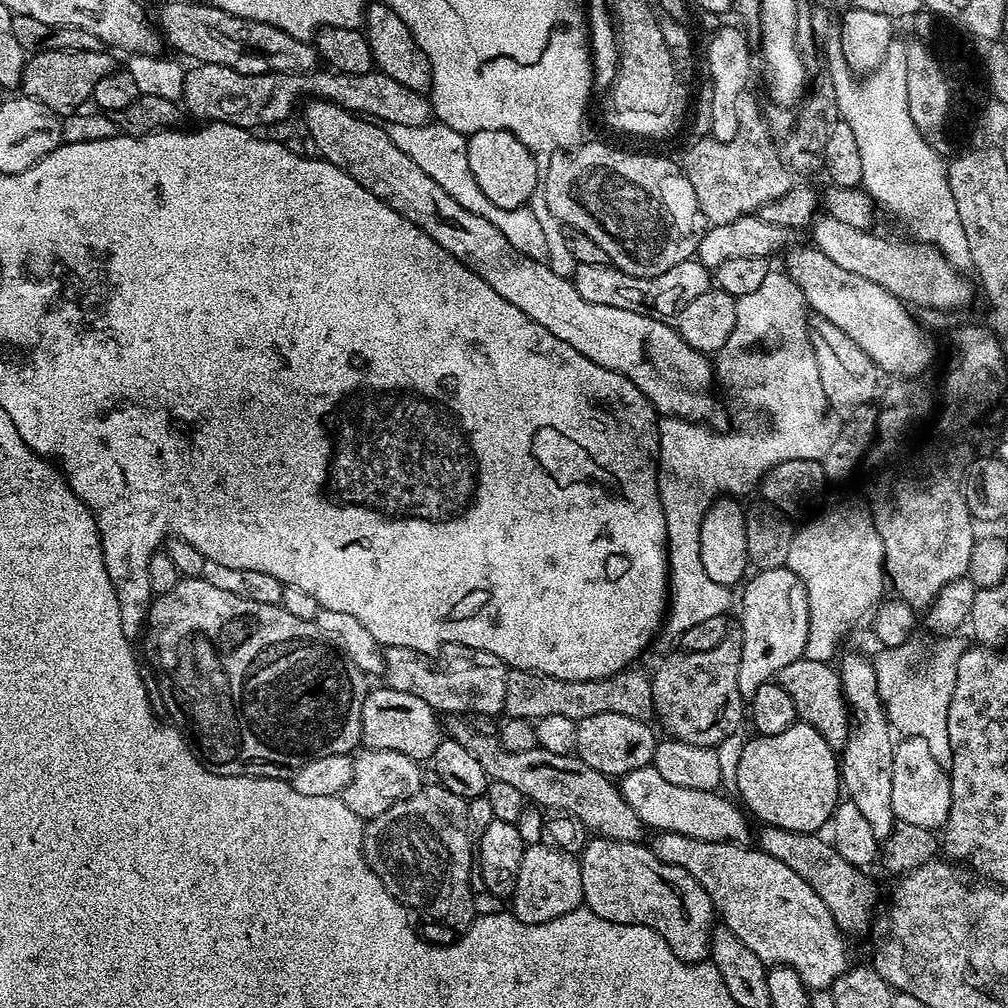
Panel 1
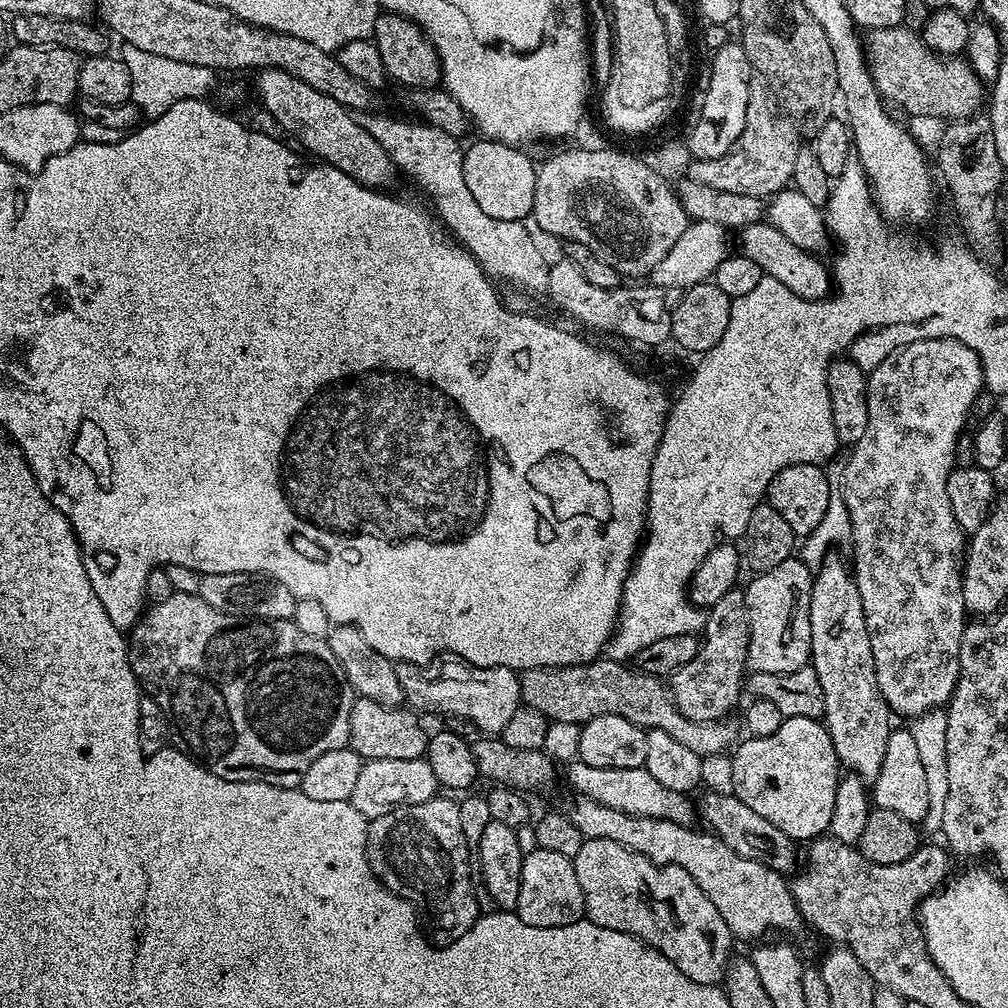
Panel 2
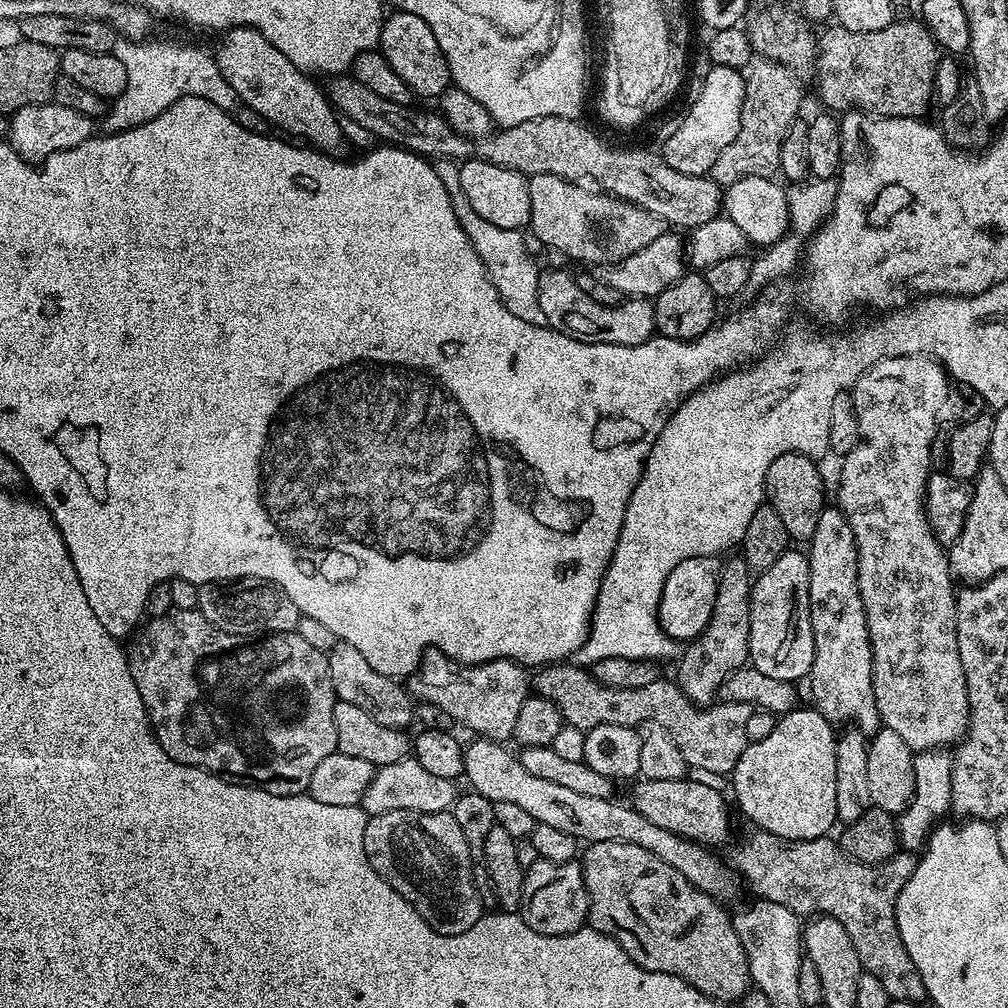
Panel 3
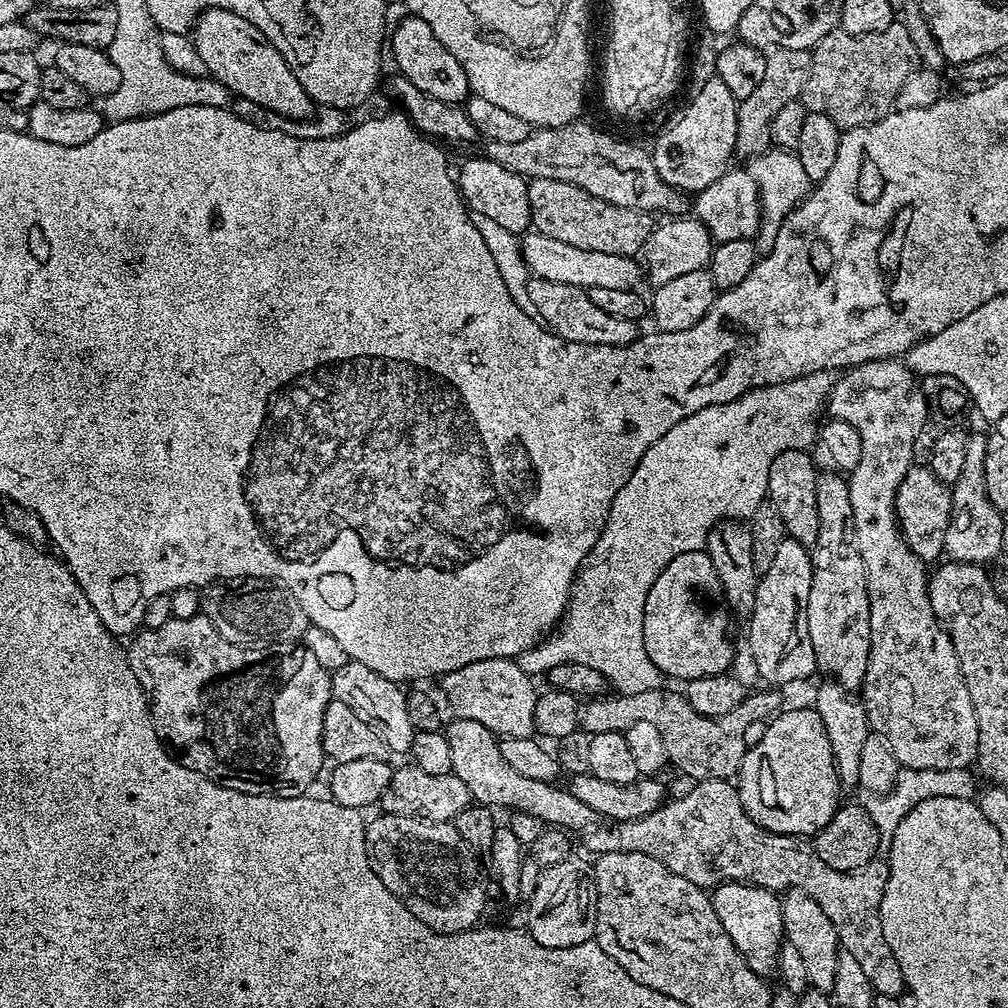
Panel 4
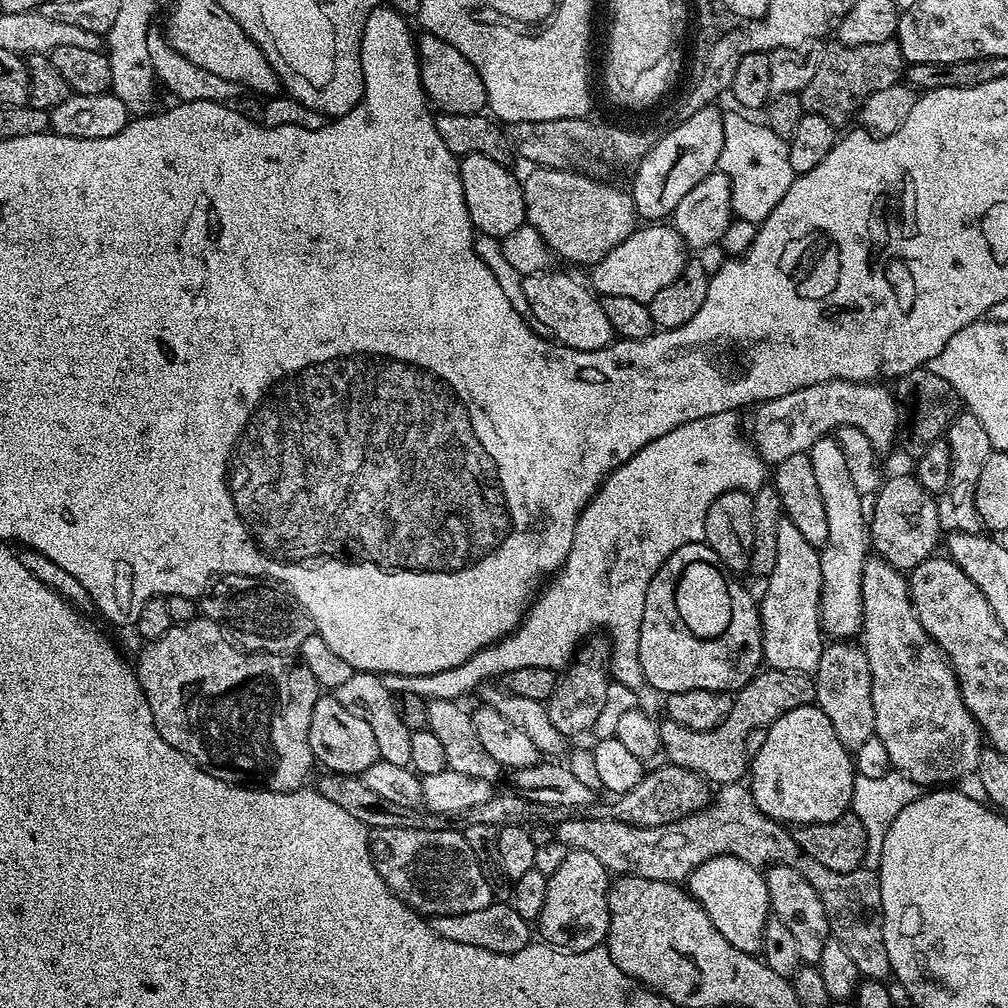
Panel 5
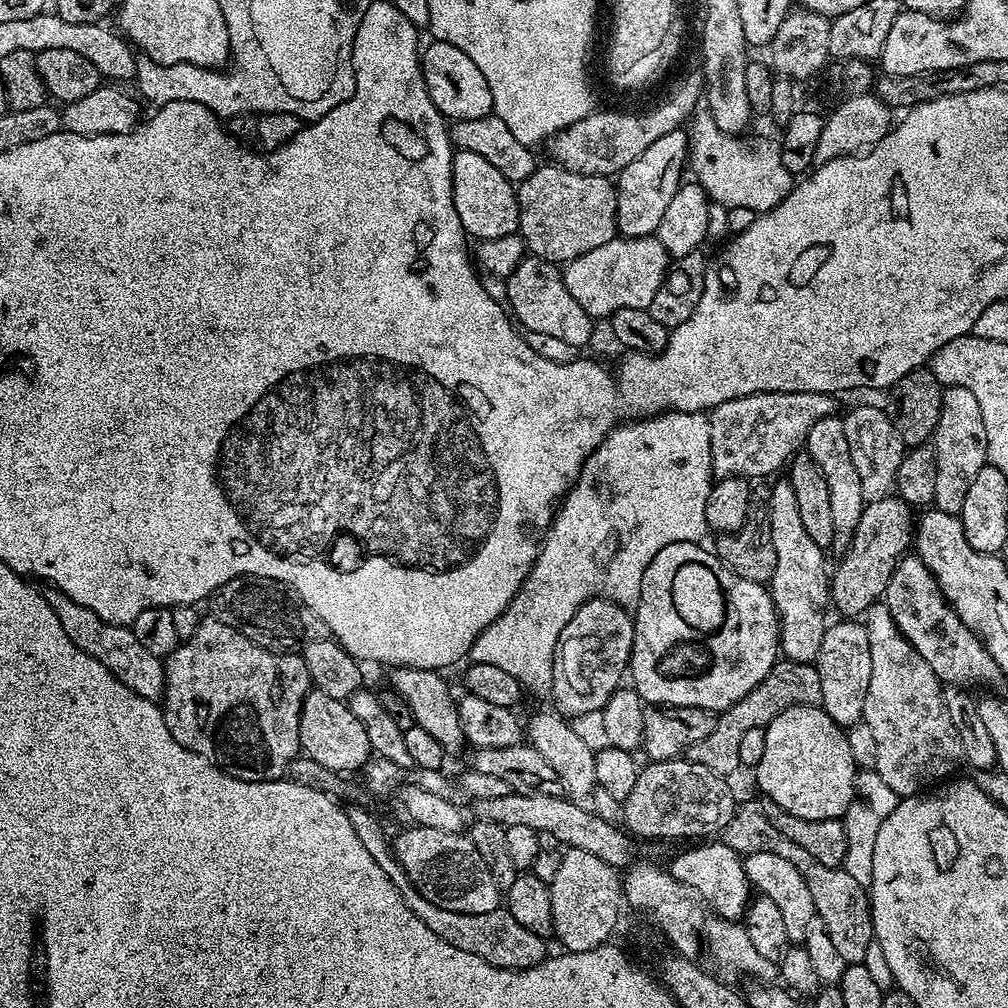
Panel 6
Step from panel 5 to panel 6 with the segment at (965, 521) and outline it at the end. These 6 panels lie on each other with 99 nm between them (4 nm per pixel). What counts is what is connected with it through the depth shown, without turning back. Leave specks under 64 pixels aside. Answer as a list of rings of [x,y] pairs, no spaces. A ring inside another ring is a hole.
[[[966,386],[945,387],[934,447],[936,478],[932,504],[937,512],[959,516],[966,494],[969,493],[970,484],[984,465],[988,464],[986,422],[982,422],[982,406],[978,406],[978,398],[974,398],[974,394],[966,390]]]

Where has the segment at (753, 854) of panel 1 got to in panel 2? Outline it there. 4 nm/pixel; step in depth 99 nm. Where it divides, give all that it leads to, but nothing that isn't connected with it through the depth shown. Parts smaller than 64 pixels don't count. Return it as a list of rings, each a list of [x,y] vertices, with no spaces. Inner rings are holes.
[[[582,795],[575,797],[569,808],[566,808],[566,814],[574,826],[587,839],[610,838],[638,854],[642,854],[650,862],[655,864],[677,864],[698,886],[702,886],[702,894],[714,902],[714,907],[718,909],[718,914],[722,914],[726,926],[732,931],[733,937],[737,941],[752,940],[759,941],[768,931],[773,928],[776,932],[796,932],[802,927],[802,917],[798,906],[792,897],[791,883],[781,873],[776,872],[770,866],[762,862],[754,862],[750,858],[742,858],[742,854],[734,854],[726,842],[722,842],[718,837],[712,835],[711,831],[703,830],[699,832],[696,826],[670,822],[666,818],[646,818],[645,816],[635,816],[634,814],[622,814],[622,810],[610,810],[610,806],[602,806],[590,798]]]

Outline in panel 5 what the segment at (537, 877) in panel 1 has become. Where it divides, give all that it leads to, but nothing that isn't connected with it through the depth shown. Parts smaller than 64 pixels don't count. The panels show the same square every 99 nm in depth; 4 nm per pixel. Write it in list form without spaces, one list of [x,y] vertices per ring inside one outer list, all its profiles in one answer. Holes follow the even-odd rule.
[[[569,850],[562,866],[548,877],[546,902],[542,905],[542,914],[538,921],[538,936],[551,948],[562,952],[581,952],[599,948],[608,939],[608,890],[610,872],[586,850]]]

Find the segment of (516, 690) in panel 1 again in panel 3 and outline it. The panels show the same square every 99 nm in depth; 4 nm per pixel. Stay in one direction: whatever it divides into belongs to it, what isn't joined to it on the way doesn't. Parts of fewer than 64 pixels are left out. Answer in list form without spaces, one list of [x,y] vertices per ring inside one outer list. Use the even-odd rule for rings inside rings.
[[[557,662],[541,667],[534,676],[535,695],[546,698],[558,706],[569,725],[586,733],[594,726],[626,726],[636,728],[642,722],[658,722],[666,726],[666,734],[674,738],[674,746],[682,752],[689,769],[713,772],[727,777],[738,766],[738,758],[748,749],[746,722],[754,710],[751,704],[742,702],[716,702],[711,706],[692,704],[680,689],[667,678],[650,682],[650,686],[615,688],[594,679],[587,667],[575,662]]]

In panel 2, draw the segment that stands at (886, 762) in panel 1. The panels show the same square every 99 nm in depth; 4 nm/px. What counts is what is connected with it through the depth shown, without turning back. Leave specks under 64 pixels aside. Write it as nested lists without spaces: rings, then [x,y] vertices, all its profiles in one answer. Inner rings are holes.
[[[829,554],[824,557],[823,564],[815,569],[812,577],[812,593],[810,594],[810,634],[812,635],[812,655],[810,657],[810,667],[818,674],[818,683],[822,685],[824,691],[824,714],[822,723],[827,728],[830,738],[834,742],[834,750],[836,756],[840,760],[841,765],[851,775],[860,776],[866,782],[874,782],[880,776],[882,770],[882,762],[886,758],[886,742],[890,738],[894,727],[894,716],[890,711],[886,698],[882,698],[882,690],[878,690],[878,678],[874,670],[874,650],[870,650],[870,634],[866,630],[866,618],[862,610],[862,598],[858,594],[858,586],[856,585],[856,577],[848,568],[839,560],[835,554]]]

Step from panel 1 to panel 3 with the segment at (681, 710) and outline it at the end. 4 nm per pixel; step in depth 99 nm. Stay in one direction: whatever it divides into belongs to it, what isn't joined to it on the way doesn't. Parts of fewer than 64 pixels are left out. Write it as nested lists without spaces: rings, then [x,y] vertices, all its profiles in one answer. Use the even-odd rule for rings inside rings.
[[[732,555],[727,557],[728,561],[723,561],[720,569],[718,594],[714,594],[714,610],[710,614],[710,622],[704,628],[704,633],[685,647],[688,649],[680,660],[678,683],[692,704],[711,705],[719,697],[722,682],[726,682],[729,674],[749,663],[750,602],[754,573],[743,555]]]

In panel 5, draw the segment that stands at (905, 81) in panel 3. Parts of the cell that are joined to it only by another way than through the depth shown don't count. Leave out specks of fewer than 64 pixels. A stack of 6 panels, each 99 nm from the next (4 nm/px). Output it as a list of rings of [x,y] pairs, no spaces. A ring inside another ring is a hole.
[[[895,39],[852,47],[833,42],[821,52],[819,62],[812,69],[810,82],[799,93],[802,109],[804,112],[818,114],[834,125],[842,126],[842,123],[857,115],[868,96],[897,83],[905,64]]]

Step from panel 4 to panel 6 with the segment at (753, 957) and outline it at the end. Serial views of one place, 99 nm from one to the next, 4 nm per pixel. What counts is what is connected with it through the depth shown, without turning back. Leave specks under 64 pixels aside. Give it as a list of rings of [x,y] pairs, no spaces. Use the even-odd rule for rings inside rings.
[[[700,842],[697,848],[688,848],[672,860],[670,873],[683,884],[690,893],[695,894],[717,917],[728,921],[739,921],[748,910],[750,903],[750,885],[746,878],[741,853],[729,844]]]

